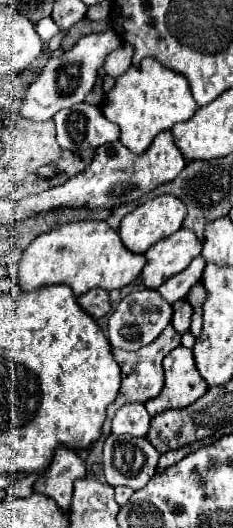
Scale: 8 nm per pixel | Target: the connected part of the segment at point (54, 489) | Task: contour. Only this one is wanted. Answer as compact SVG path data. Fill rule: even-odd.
M57 449L49 467L37 477L33 491L55 499L67 511L73 499L73 485L81 477L87 477L85 461L73 449Z

